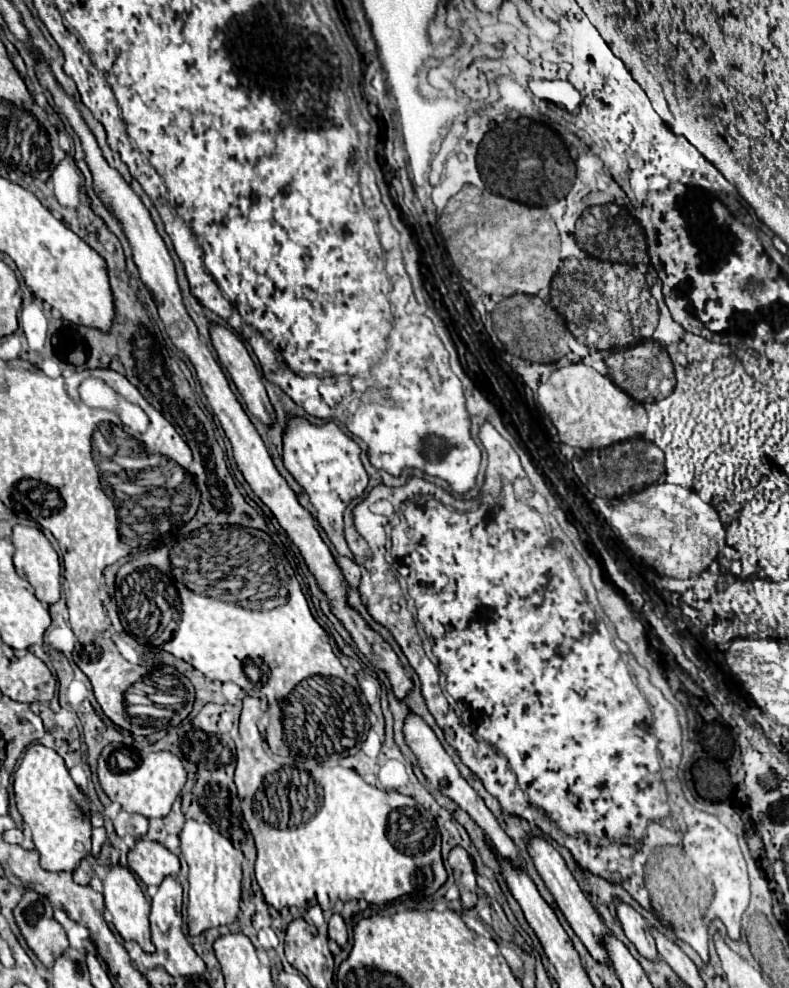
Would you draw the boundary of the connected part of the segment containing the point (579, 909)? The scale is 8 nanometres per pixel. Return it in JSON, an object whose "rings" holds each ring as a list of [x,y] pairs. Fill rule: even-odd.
{"rings":[[[528,836],[528,852],[530,852],[530,858],[538,870],[538,874],[542,876],[546,888],[550,890],[550,894],[554,896],[556,904],[560,906],[564,918],[568,920],[568,924],[572,926],[572,930],[576,932],[576,936],[584,942],[584,946],[588,948],[588,952],[598,960],[598,962],[604,962],[608,960],[606,956],[606,950],[604,950],[604,942],[602,942],[602,934],[608,930],[602,922],[602,918],[598,916],[598,912],[592,908],[592,904],[588,902],[588,898],[582,894],[578,882],[574,880],[572,872],[568,870],[564,858],[542,838],[542,836]]]}

